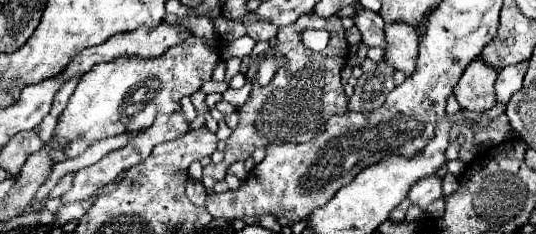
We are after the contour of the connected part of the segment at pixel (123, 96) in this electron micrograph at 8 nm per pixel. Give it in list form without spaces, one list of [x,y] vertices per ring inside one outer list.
[[[193,35],[187,37],[181,45],[175,45],[173,49],[167,49],[161,57],[155,57],[153,61],[129,61],[129,57],[121,57],[121,61],[109,61],[105,65],[95,65],[89,73],[85,73],[79,79],[79,85],[75,93],[71,95],[67,107],[63,109],[59,123],[55,127],[55,135],[65,139],[67,143],[83,137],[89,145],[105,139],[105,137],[115,137],[125,131],[139,131],[149,127],[155,121],[157,113],[173,113],[181,109],[181,97],[193,95],[195,91],[201,89],[205,81],[211,79],[213,67],[219,61],[219,49],[217,49],[217,39],[195,39]]]

